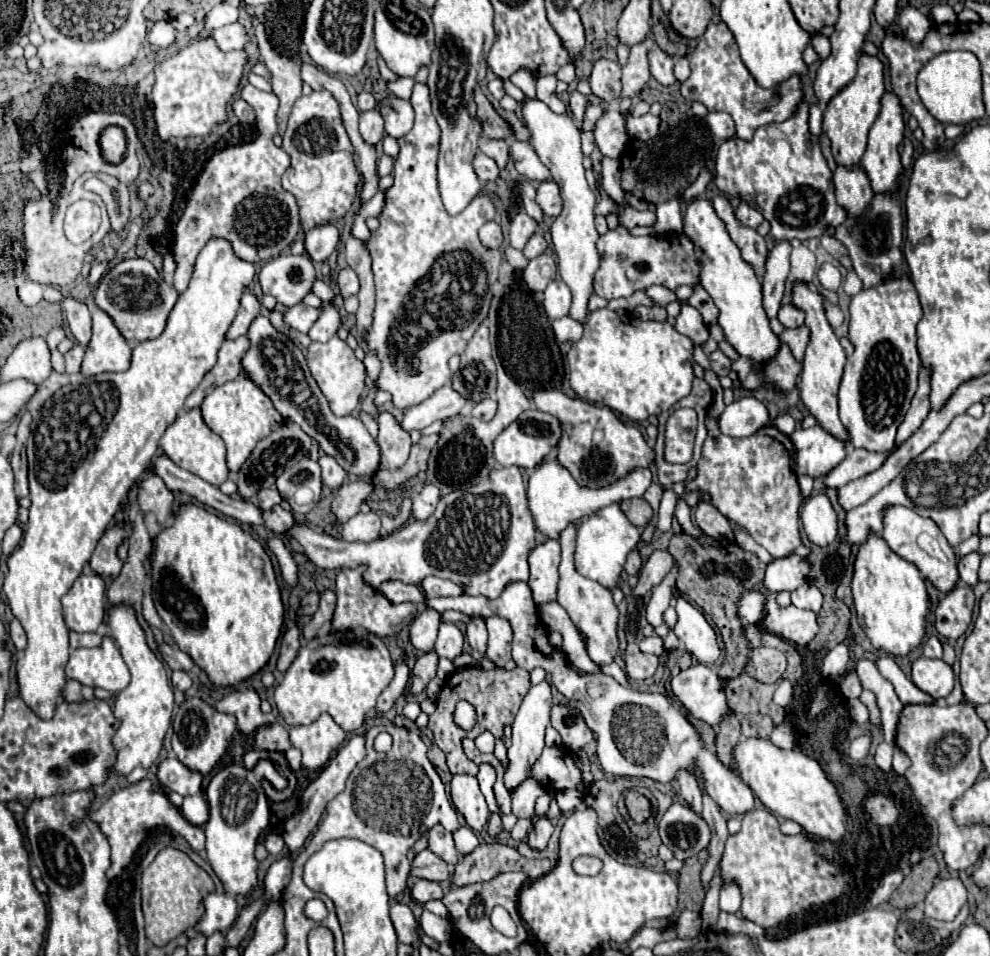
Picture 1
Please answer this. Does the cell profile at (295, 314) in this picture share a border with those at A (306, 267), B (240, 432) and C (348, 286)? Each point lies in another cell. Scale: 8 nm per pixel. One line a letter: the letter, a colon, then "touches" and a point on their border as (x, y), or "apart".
A: touches (293, 305)
B: apart
C: apart

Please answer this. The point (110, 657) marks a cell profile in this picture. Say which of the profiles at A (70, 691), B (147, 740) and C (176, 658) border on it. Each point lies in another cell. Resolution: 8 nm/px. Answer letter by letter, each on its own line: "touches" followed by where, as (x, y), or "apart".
A: touches (81, 682)
B: touches (123, 661)
C: apart

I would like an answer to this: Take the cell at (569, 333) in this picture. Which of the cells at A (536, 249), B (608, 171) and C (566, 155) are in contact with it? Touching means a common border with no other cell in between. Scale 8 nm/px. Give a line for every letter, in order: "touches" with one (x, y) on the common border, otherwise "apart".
A: apart
B: apart
C: touches (575, 319)

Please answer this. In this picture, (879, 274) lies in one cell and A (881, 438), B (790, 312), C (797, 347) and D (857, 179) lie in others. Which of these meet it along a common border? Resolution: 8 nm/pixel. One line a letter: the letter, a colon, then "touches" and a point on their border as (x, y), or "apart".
A: touches (884, 279)
B: apart
C: apart
D: touches (863, 210)

